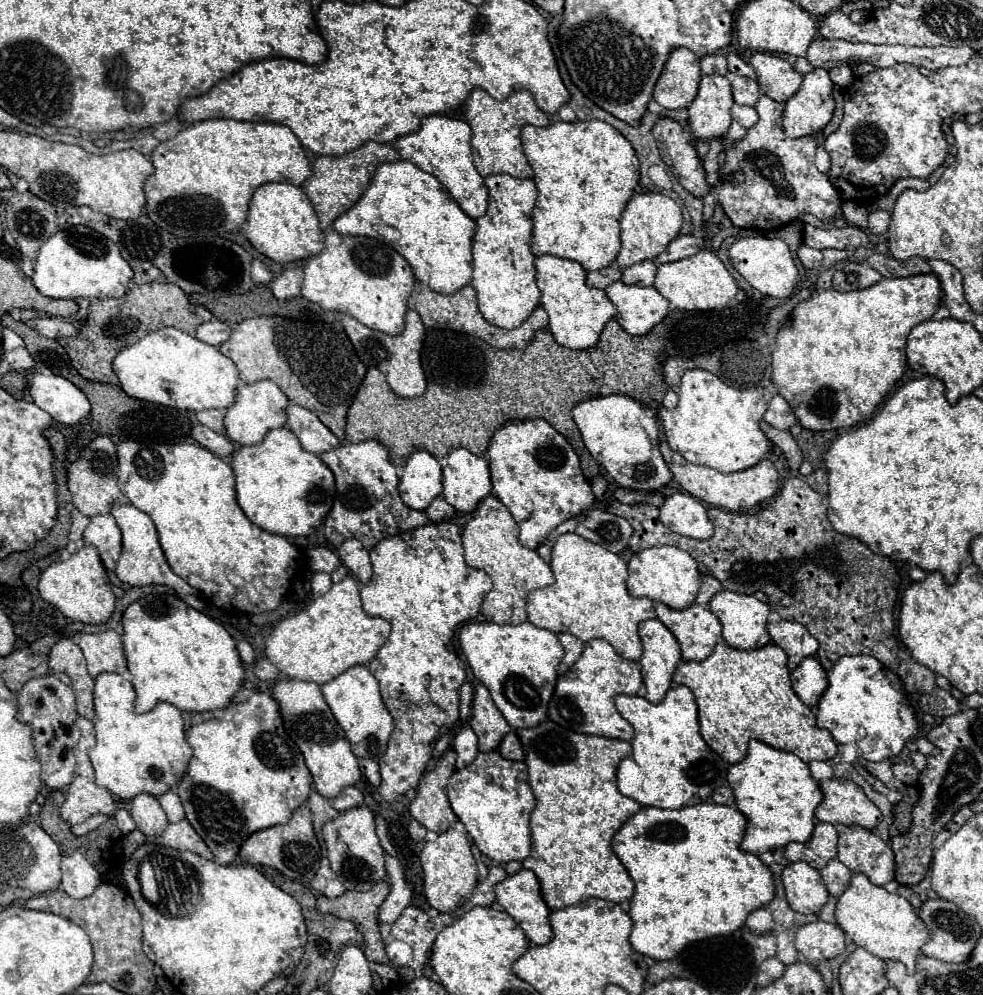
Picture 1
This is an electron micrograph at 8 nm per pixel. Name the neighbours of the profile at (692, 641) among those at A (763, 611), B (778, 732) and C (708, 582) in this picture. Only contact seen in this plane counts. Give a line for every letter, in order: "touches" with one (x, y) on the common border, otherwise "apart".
A: touches (718, 619)
B: touches (705, 657)
C: touches (701, 605)

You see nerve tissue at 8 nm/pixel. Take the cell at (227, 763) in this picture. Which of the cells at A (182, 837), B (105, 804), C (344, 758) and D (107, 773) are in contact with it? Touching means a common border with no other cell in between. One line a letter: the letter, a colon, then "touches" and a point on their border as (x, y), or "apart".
A: touches (200, 837)
B: apart
C: touches (292, 738)
D: touches (190, 758)

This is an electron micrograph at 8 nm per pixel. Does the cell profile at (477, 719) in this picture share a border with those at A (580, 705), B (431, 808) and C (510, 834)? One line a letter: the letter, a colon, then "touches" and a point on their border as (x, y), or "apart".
A: apart
B: apart
C: touches (488, 751)

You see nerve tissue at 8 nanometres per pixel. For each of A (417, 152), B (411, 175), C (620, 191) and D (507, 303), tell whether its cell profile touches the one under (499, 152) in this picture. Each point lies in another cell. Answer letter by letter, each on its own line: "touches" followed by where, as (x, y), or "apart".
A: touches (471, 148)
B: apart
C: touches (522, 144)
D: touches (509, 174)

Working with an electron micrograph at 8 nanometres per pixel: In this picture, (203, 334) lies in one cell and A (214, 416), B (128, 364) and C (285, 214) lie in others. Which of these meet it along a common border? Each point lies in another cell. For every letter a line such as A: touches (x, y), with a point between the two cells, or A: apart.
A: apart
B: touches (205, 341)
C: apart

